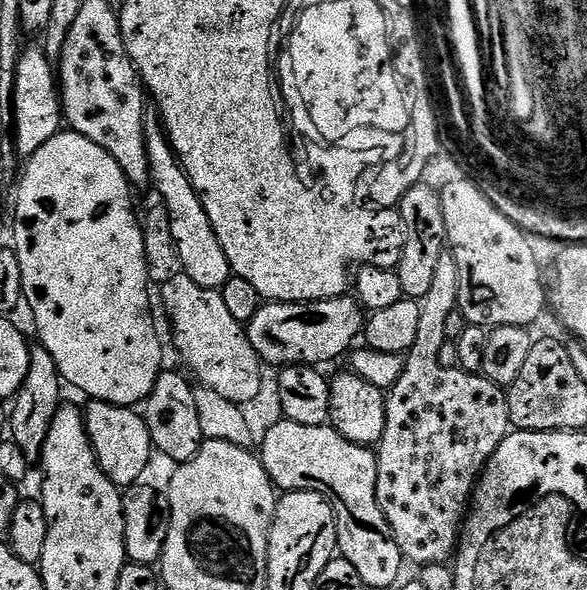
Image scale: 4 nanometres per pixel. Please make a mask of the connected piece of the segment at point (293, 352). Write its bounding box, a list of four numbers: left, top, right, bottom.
[246,294,365,366]

